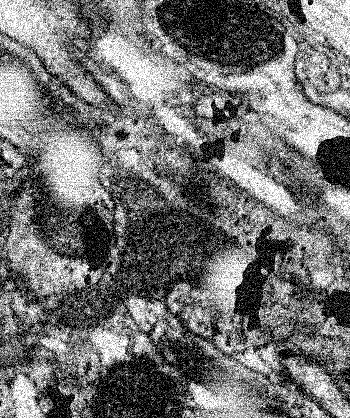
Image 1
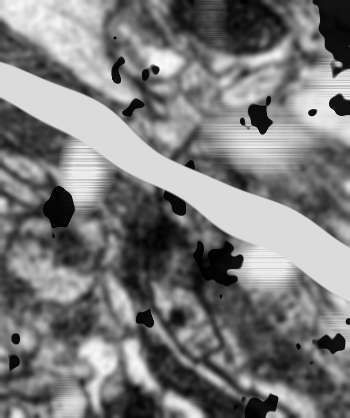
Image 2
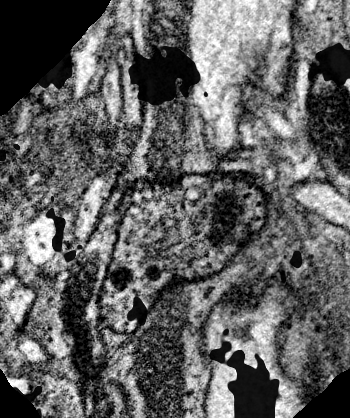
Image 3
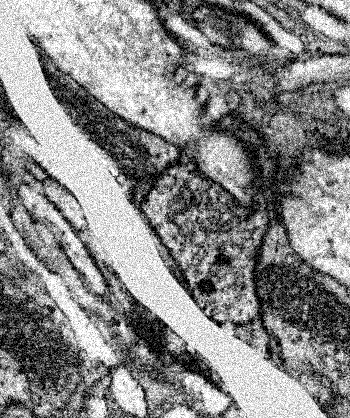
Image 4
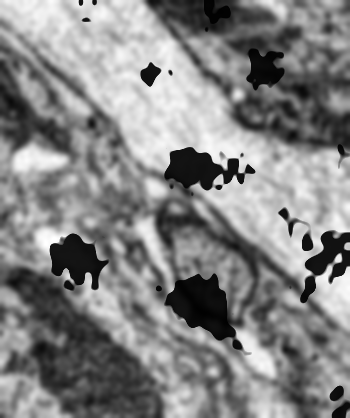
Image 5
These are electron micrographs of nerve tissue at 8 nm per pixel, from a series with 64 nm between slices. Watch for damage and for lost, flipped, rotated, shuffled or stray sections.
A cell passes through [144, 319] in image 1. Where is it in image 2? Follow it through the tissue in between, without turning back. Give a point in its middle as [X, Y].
[124, 306]

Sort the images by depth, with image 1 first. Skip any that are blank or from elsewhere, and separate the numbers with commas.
1, 2, 3, 4, 5

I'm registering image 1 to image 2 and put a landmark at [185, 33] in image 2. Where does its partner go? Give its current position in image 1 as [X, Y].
[178, 46]

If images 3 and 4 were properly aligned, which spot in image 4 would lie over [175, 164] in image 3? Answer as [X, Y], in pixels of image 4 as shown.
[153, 170]

